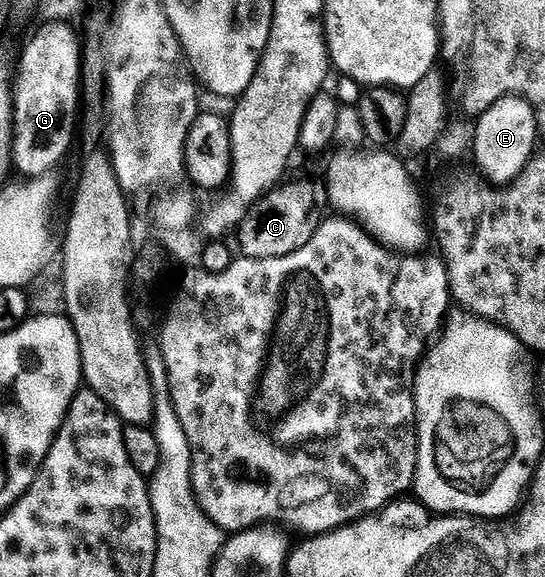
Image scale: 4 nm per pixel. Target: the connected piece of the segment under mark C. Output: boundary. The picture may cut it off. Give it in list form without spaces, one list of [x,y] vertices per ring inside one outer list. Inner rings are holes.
[[[308,180],[281,183],[250,208],[238,229],[240,248],[250,260],[282,258],[302,250],[316,233],[316,188]]]

